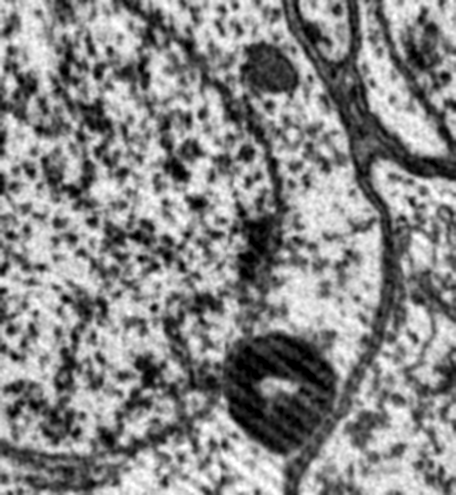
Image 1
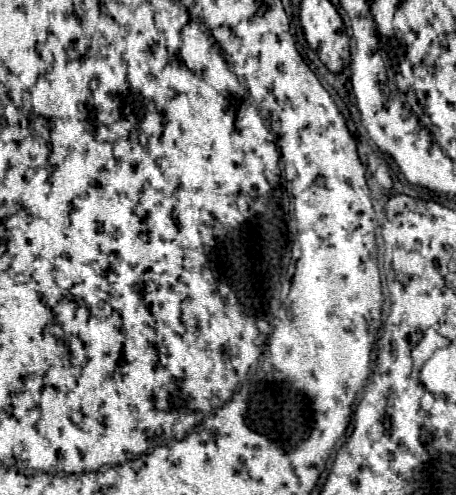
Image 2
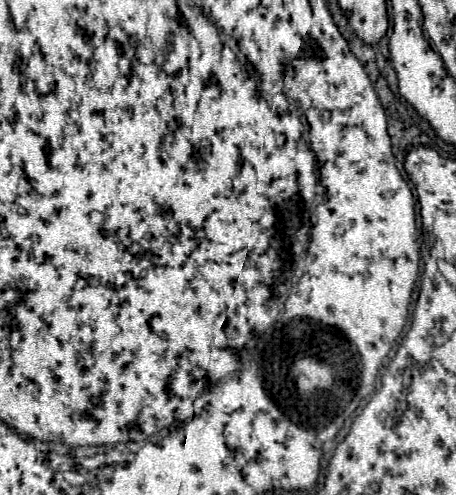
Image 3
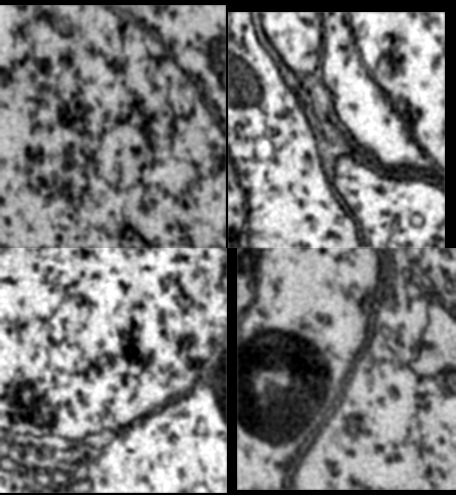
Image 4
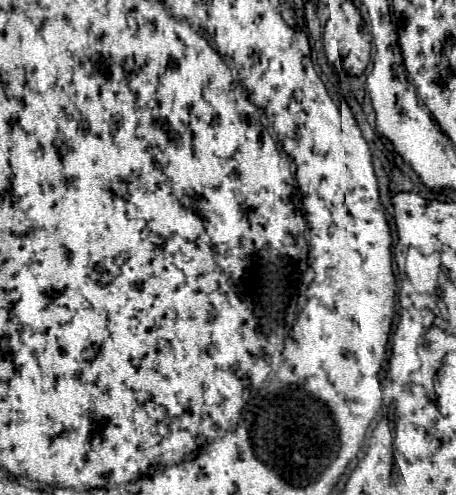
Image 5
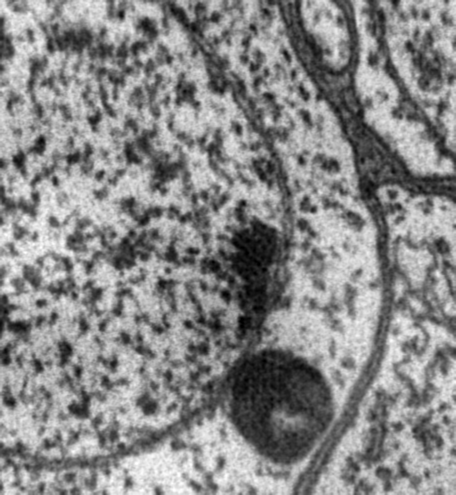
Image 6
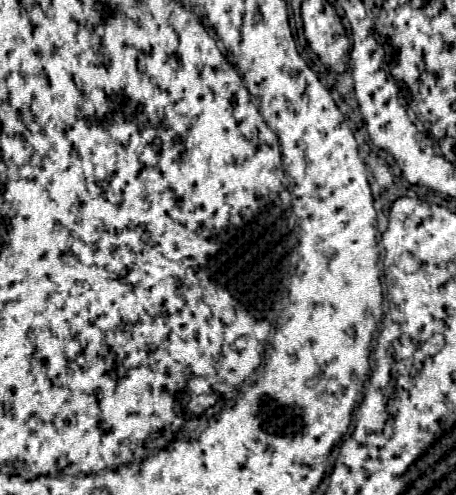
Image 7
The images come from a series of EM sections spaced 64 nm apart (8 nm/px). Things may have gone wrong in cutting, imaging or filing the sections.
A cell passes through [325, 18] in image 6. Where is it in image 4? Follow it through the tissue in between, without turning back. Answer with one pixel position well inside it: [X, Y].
[291, 26]

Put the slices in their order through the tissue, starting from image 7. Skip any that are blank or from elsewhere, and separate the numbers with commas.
7, 2, 5, 6, 3, 1, 4

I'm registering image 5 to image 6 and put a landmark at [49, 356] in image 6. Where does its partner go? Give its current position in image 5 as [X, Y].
[65, 377]

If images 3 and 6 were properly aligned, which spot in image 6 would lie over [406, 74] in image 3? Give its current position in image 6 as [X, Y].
[371, 103]

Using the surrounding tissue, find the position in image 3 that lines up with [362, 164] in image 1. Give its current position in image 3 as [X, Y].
[396, 145]

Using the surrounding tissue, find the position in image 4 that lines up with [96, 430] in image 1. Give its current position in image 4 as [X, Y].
[83, 415]

